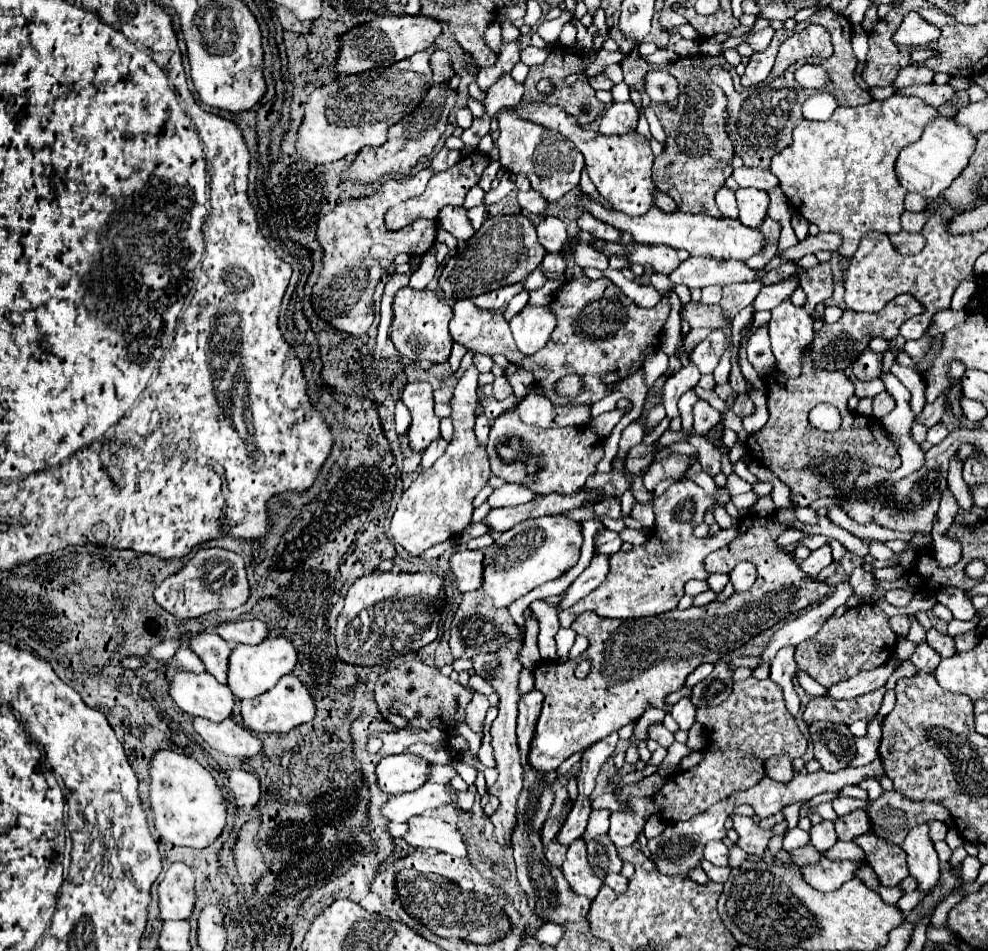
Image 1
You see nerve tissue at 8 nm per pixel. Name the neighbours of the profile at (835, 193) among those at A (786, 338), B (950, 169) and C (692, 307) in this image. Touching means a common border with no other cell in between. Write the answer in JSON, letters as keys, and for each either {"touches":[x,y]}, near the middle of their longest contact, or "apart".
{"A":"apart","B":{"touches":[902,148]},"C":"apart"}

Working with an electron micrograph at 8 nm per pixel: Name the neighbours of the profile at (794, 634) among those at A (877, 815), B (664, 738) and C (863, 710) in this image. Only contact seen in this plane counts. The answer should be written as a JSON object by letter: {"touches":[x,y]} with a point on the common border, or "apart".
{"A":"apart","B":"apart","C":"apart"}

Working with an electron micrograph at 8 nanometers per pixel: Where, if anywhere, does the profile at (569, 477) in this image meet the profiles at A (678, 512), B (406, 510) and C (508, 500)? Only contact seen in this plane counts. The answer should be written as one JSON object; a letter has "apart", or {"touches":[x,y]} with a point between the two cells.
{"A":"apart","B":{"touches":[488,461]},"C":{"touches":[521,485]}}

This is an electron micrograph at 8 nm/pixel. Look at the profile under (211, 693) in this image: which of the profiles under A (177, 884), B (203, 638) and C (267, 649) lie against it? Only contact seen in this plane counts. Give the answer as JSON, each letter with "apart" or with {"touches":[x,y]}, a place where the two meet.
{"A":"apart","B":{"touches":[215,678]},"C":{"touches":[230,689]}}

